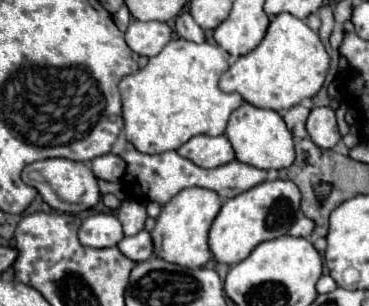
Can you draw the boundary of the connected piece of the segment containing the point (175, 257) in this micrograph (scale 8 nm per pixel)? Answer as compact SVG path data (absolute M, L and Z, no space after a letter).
M186 188L178 192L164 208L162 214L156 220L156 228L152 230L154 240L154 252L162 260L170 260L172 264L184 266L184 268L200 268L210 258L210 246L208 246L208 230L218 216L222 208L222 200L214 190L208 188Z

